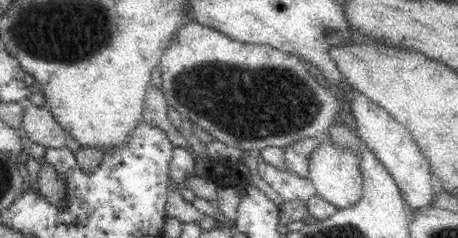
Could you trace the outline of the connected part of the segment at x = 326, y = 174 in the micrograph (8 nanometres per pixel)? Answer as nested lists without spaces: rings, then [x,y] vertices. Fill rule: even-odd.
[[[326,139],[317,150],[313,150],[309,178],[318,196],[337,211],[355,207],[361,201],[363,180],[359,171],[359,157],[354,150],[337,150]]]

